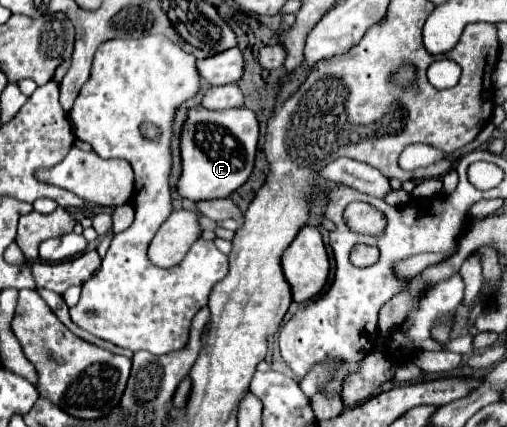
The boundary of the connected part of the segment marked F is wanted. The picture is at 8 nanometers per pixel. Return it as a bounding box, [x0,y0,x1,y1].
[176,107,258,201]

